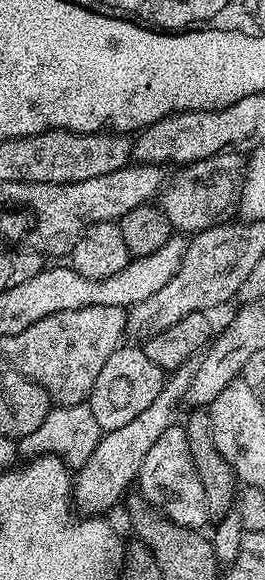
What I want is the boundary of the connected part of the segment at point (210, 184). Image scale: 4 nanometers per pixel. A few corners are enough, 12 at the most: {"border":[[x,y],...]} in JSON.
{"border":[[229,151],[179,168],[158,206],[195,235],[237,202],[246,164]]}

